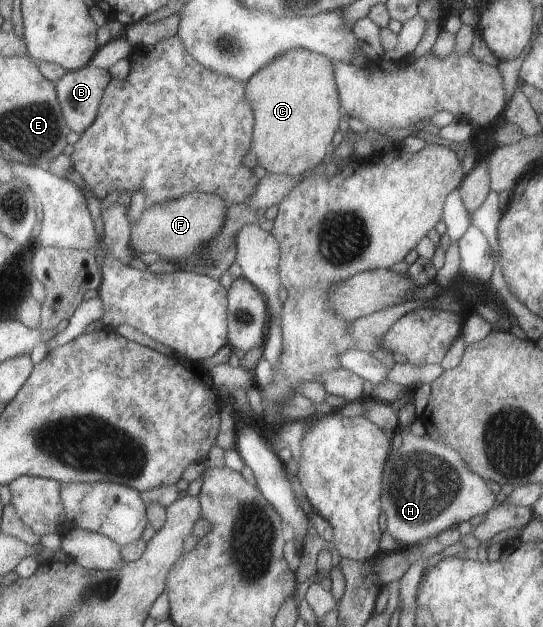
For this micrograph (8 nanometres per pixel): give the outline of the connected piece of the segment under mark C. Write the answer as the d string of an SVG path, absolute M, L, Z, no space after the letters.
M292 48L253 74L245 92L255 118L251 151L262 168L271 173L301 176L324 160L341 119L330 59L308 49Z

